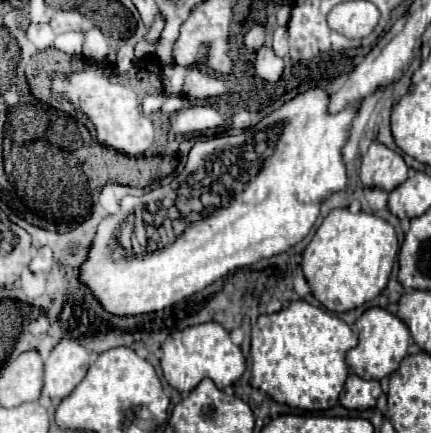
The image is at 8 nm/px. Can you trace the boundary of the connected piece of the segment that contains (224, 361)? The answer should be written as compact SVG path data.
M214 321L168 335L166 341L162 343L160 365L162 365L164 379L170 383L170 387L178 389L182 395L190 393L206 377L212 379L218 389L226 389L234 385L246 369L246 361L240 347L236 347L230 341L230 333Z

